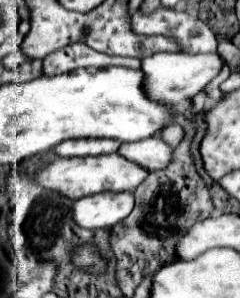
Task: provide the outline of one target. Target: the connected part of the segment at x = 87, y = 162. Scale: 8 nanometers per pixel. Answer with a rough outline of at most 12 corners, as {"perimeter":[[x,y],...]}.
{"perimeter":[[120,153],[58,157],[38,185],[80,199],[134,191],[144,167]]}

